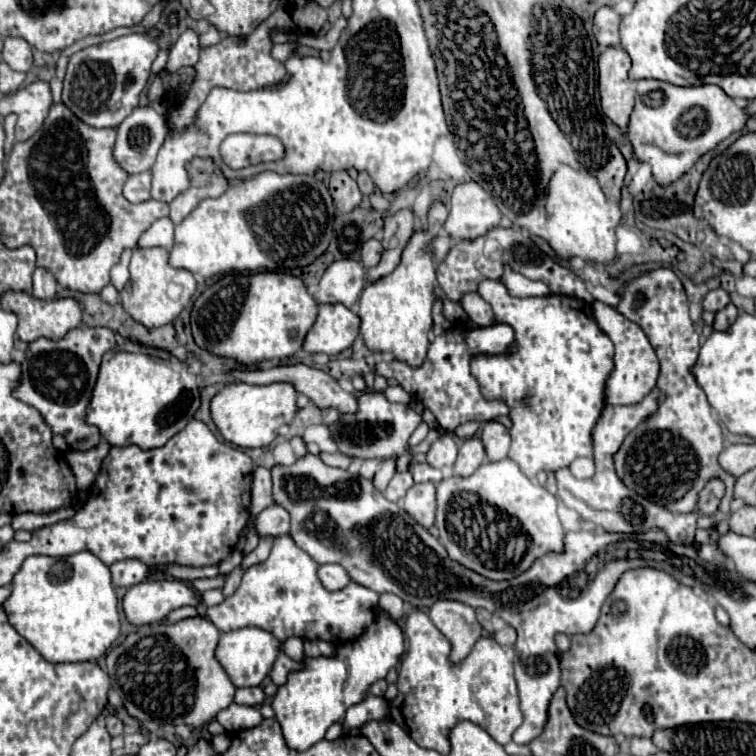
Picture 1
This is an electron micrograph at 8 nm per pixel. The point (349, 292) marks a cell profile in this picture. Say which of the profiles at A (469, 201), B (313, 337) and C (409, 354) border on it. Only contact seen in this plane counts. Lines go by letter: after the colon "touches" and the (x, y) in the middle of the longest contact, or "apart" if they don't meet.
A: apart
B: touches (344, 305)
C: touches (360, 295)

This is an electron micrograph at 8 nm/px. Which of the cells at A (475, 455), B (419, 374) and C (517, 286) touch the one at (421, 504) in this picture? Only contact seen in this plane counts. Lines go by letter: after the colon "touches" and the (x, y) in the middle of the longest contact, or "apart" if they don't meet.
A: apart
B: apart
C: apart

